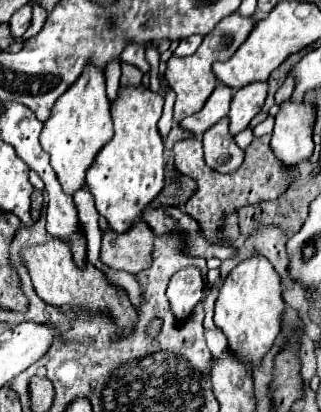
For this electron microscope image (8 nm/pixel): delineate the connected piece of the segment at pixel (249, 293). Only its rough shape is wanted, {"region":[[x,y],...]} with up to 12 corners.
{"region":[[264,255],[224,279],[214,323],[244,363],[274,343],[284,311]]}

